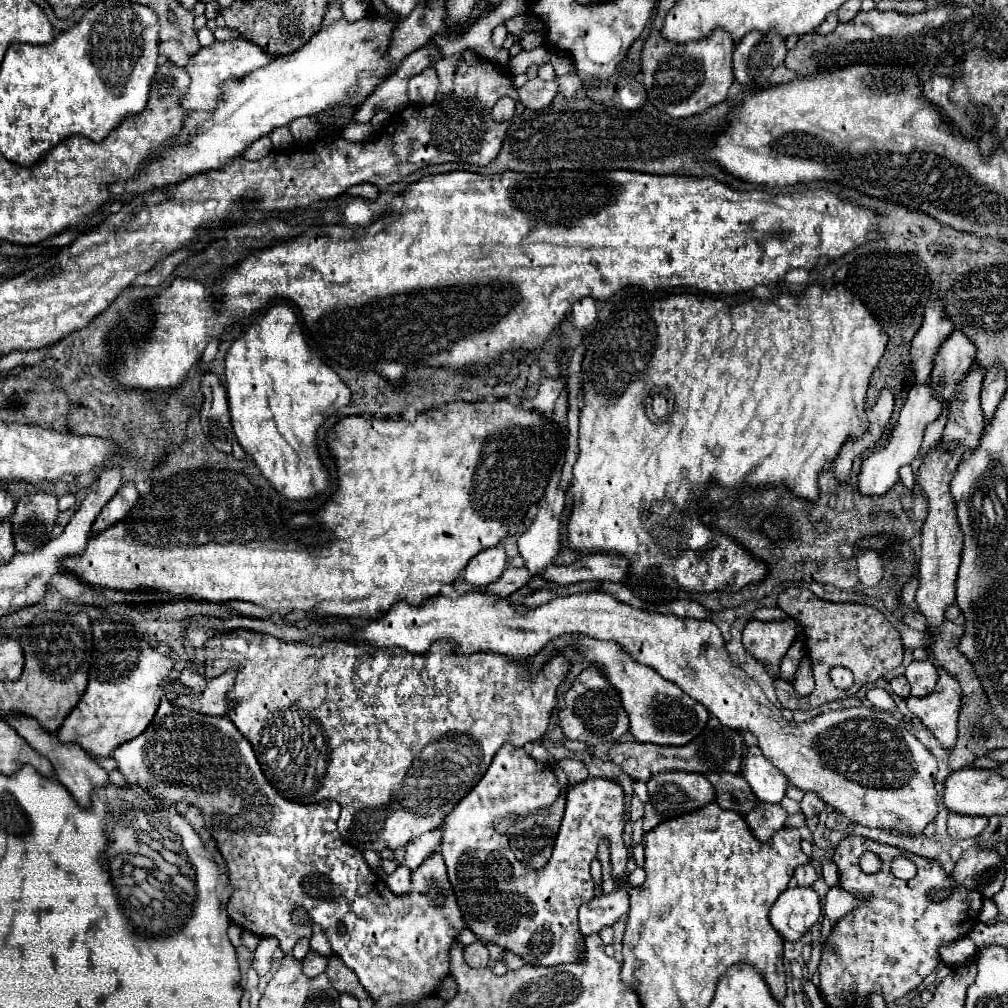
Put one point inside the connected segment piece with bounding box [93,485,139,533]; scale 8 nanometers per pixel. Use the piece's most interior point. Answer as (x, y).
(118, 508)

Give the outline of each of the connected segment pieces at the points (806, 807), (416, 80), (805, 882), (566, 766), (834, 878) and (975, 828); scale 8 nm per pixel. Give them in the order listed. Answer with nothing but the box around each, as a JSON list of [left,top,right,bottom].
[[801,793,825,819],[409,67,439,105],[793,863,817,887],[555,759,587,785],[821,859,840,887],[947,813,987,839]]

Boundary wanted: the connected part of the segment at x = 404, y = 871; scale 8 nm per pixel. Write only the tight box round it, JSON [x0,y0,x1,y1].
[387,867,411,895]

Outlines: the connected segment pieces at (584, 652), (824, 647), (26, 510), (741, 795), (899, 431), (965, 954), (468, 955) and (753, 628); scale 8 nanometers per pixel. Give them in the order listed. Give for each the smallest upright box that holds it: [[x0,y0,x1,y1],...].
[[525,635,709,745],[775,587,903,711],[11,493,57,553],[707,773,759,815],[857,385,943,495],[941,937,977,967],[465,941,489,967],[743,619,799,677]]

